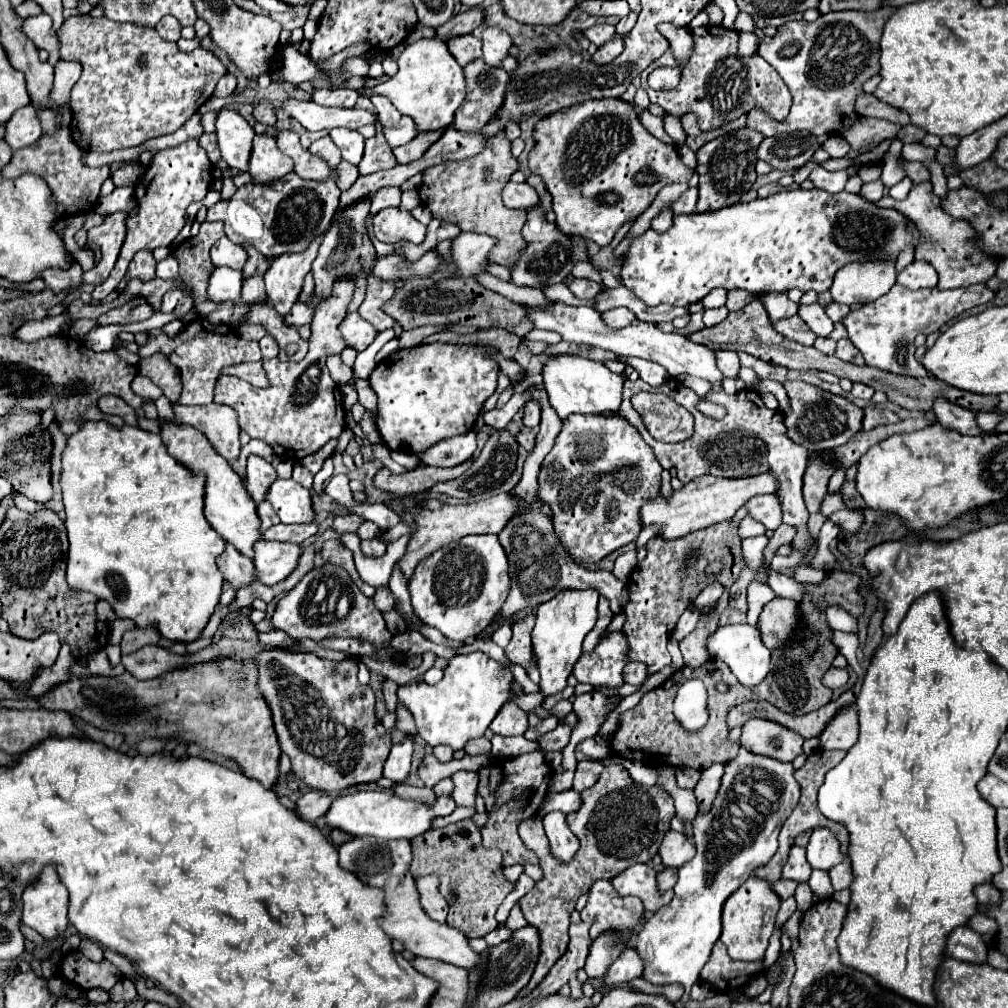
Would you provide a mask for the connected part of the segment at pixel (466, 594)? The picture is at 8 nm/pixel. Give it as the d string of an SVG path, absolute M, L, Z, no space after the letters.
M469 535L437 549L421 561L411 579L409 593L415 615L453 641L479 635L499 613L509 589L509 561L497 535Z

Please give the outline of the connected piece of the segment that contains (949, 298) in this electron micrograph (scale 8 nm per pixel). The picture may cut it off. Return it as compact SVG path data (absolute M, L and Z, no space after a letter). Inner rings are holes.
M897 283L889 293L885 293L877 301L851 311L843 319L843 323L849 331L849 339L863 353L865 365L895 375L923 377L923 365L915 359L915 345L913 345L915 335L937 331L941 325L961 315L963 311L991 301L993 295L995 293L985 285L973 285L973 287L949 289L949 291L939 291L939 289L911 291Z

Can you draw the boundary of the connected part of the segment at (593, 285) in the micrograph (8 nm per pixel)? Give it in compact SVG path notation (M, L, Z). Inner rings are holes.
M571 279L569 289L573 295L581 299L593 299L603 289L603 285L597 281L587 281L587 279Z

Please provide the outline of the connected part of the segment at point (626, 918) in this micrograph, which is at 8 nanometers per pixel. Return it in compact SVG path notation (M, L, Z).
M605 879L595 881L589 889L589 899L581 911L583 923L589 923L589 935L595 939L607 929L617 929L623 935L633 935L641 929L645 907L639 897L623 897Z

